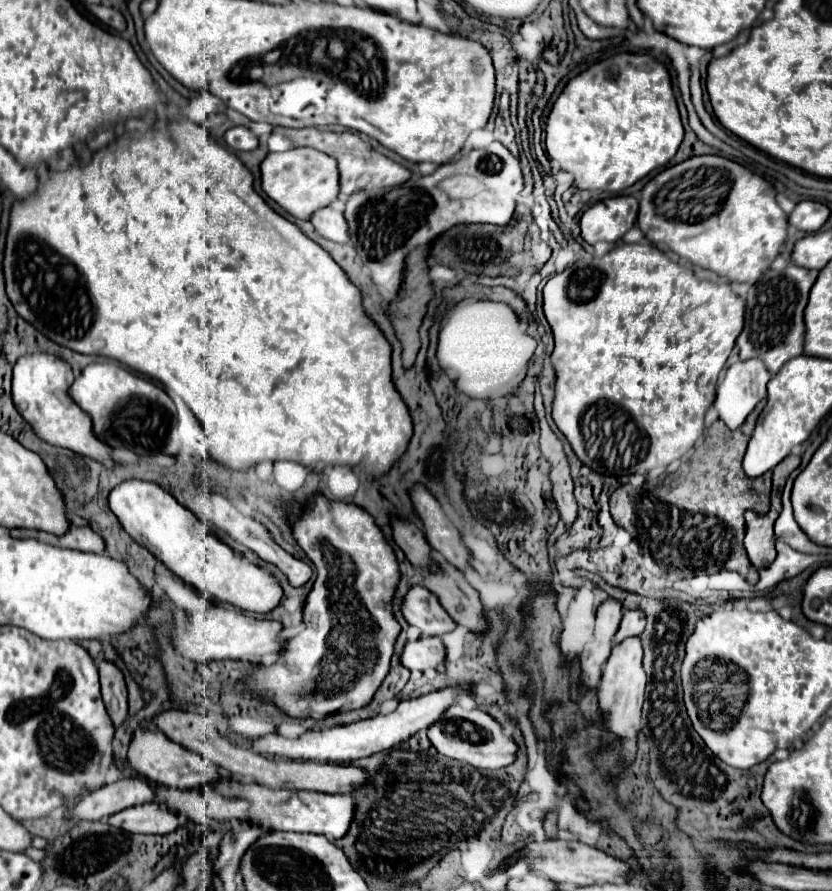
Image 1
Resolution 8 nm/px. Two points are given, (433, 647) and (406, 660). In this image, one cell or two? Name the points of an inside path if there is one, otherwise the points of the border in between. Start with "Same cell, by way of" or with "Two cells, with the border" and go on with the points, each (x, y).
Same cell, by way of (421, 660)

